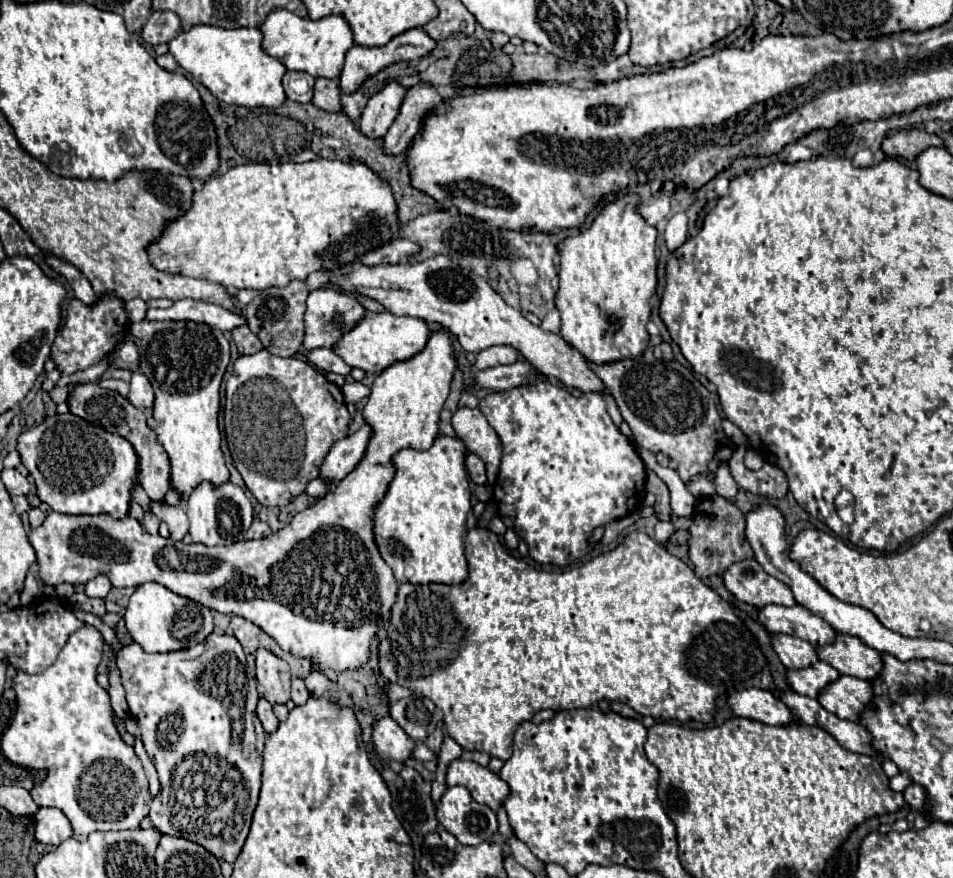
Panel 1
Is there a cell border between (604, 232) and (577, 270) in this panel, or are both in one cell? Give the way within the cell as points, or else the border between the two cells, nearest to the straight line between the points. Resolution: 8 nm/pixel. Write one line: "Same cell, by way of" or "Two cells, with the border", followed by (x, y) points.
Same cell, by way of (591, 251)

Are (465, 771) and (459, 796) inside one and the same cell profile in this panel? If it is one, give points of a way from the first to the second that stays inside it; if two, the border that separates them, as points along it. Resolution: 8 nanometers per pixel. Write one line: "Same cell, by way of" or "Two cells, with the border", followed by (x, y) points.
Two cells, with the border (449, 787), (465, 786), (476, 802), (489, 806), (496, 813)

